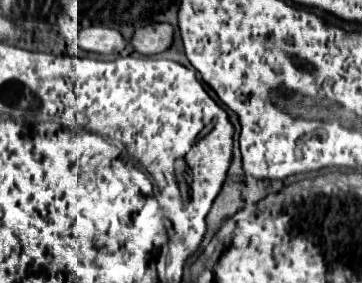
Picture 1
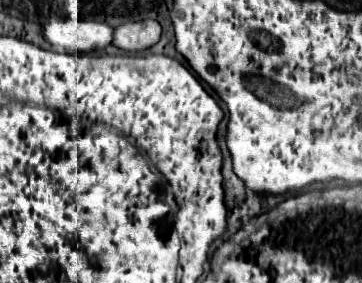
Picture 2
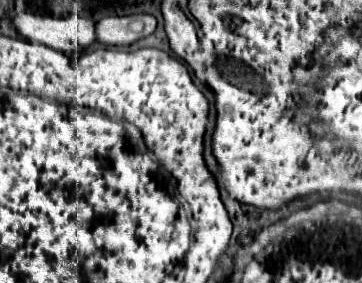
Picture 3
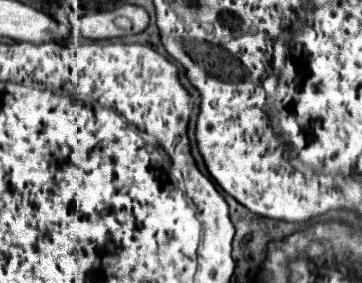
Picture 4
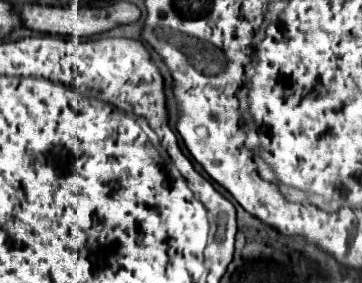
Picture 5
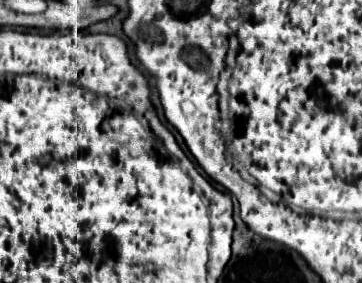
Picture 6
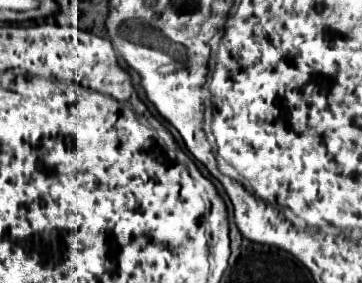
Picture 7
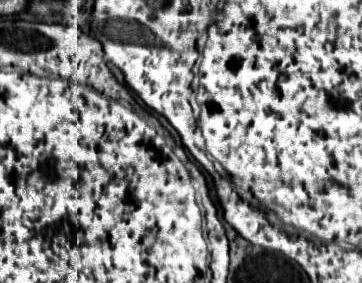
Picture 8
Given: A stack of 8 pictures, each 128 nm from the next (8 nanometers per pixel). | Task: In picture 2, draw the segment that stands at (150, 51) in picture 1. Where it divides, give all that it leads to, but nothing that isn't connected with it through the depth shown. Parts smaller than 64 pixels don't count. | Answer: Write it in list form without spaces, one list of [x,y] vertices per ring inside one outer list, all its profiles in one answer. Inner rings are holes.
[[[156,20],[124,22],[114,28],[112,44],[122,50],[146,50],[160,38],[160,24]]]

